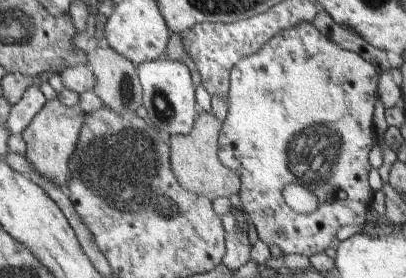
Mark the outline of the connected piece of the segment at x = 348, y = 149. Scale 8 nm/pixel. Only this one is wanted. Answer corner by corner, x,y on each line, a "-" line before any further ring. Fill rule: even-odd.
302,23
296,27
289,29
283,29
278,32
266,45
263,45
262,49
259,49
256,53
251,54
249,57
242,58
230,72
230,89
228,94
228,112
226,119
222,122
222,129
218,138
218,157
228,169
231,169
235,174
239,175
240,184
240,199
243,203
244,212
249,214
251,222
256,226
259,237
263,242
267,244
277,244
281,249
283,255
289,253
297,253
298,255
305,255
311,258
314,254
325,253
327,248
331,247
333,239
336,238
337,231
343,226
364,226
367,223
367,208
370,207
372,201
373,190
369,185
367,177
369,171
372,169
371,162
369,162
369,152
371,148
378,143
376,138
376,131
373,124
373,111
375,110
375,104
377,104
378,94
378,78
380,72
370,63
367,62
360,54
353,51
343,50
340,46
337,46
331,39
323,36
312,23
-
313,126
313,130
317,134
325,134
331,142
339,144
339,154
337,154
337,162
333,164
333,170
331,171
331,178
327,180
324,185
317,188
318,207
310,213
300,213
293,210
282,196
283,186
285,184
297,184
295,176
291,174
289,170
289,160
287,160
287,146
291,144
293,136
297,132
301,132
303,128

